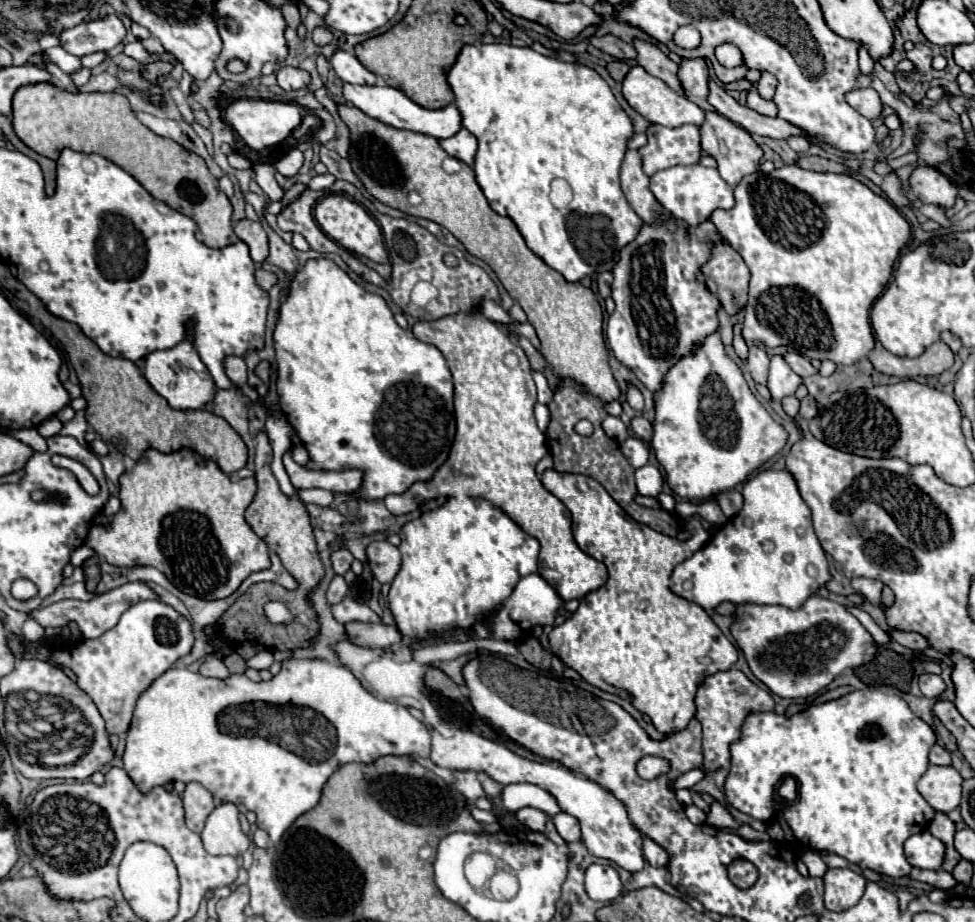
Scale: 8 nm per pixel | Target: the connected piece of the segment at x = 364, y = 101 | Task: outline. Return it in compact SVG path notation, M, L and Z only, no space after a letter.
M343 83L343 97L345 97L347 103L355 105L357 109L361 109L365 115L369 115L369 117L373 117L373 119L377 119L377 121L381 121L385 125L391 125L391 127L425 133L425 135L431 135L431 137L437 137L437 139L451 137L461 129L461 113L453 103L443 107L443 109L431 111L431 109L425 109L425 107L413 103L403 91L399 91L395 87L389 87L389 85L373 85L373 87L369 87L369 85Z

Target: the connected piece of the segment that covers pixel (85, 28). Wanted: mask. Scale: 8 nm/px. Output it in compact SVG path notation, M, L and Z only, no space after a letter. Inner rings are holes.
M107 15L103 19L83 21L73 29L59 35L61 47L71 55L83 57L97 51L111 51L125 41L127 29L117 15Z

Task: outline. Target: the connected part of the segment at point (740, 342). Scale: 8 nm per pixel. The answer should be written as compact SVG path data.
M736 323L734 326L734 338L733 338L733 348L735 353L743 360L746 361L748 357L748 345L745 340L742 338L741 331L742 331L743 324Z

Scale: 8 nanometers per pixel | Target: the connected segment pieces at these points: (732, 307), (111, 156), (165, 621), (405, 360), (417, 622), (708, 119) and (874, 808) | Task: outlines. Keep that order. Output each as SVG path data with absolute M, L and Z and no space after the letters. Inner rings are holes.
M727 243L713 249L713 259L701 267L699 277L707 281L729 315L735 315L747 303L747 283L751 273L741 255L727 247Z
M33 83L19 87L17 93L13 95L13 127L19 139L37 151L39 155L45 155L49 159L57 159L63 149L73 149L73 151L83 151L83 153L99 153L105 159L117 163L121 169L129 171L155 199L163 201L165 205L173 207L175 211L181 211L183 215L189 215L201 235L203 243L207 247L227 247L231 243L237 243L237 235L231 225L231 203L227 195L219 189L219 181L209 173L205 161L199 155L193 155L191 151L185 151L179 143L173 143L173 139L165 139L159 135L153 135L131 111L131 105L125 95L121 93L71 93L55 83Z
M141 601L131 605L119 623L99 639L87 639L69 651L55 651L53 661L77 675L77 685L93 699L107 723L107 733L129 729L133 709L141 693L195 645L191 623L163 601Z
M325 257L309 259L295 273L295 277L291 281L289 295L283 301L281 309L279 309L279 319L277 319L273 339L275 339L277 373L279 373L279 377L277 377L279 403L281 403L281 409L283 409L285 417L287 417L287 421L293 425L293 429L297 431L303 447L311 455L311 463L307 467L317 467L317 469L361 469L365 473L365 477L363 477L361 489L355 495L357 497L367 497L367 499L383 499L389 493L403 493L415 481L429 479L435 473L435 469L445 463L445 459L449 455L449 449L451 449L451 443L453 443L453 437L455 437L453 381L451 381L451 373L447 369L447 361L445 361L443 353L437 347L427 345L427 343L419 341L417 337L413 337L411 333L403 331L397 325L391 309L387 307L387 301L381 295L369 293L367 289L363 289L359 283L355 283L331 259L325 259Z
M449 497L441 507L425 511L419 519L406 523L399 536L403 539L399 545L403 563L389 591L389 609L403 633L403 647L395 653L395 661L411 661L411 643L423 641L431 631L471 627L477 617L485 615L509 597L519 577L537 573L537 539L527 535L509 515L487 499Z
M705 111L705 123L701 129L701 151L717 161L719 175L729 183L737 185L745 175L751 175L757 171L759 161L763 157L763 149L753 141L751 133L747 133L743 127L737 127L733 121L725 119L723 115L717 115L717 111Z
M877 689L851 691L835 701L811 705L793 717L753 713L743 723L741 739L731 745L731 769L725 781L725 795L737 811L769 823L775 807L775 787L783 777L793 777L799 783L799 791L797 799L785 805L783 817L805 847L837 853L861 869L867 867L879 875L905 877L911 865L903 855L903 843L911 835L923 833L935 815L935 809L915 787L929 767L927 755L933 743L933 729L921 721L899 695L887 695Z

